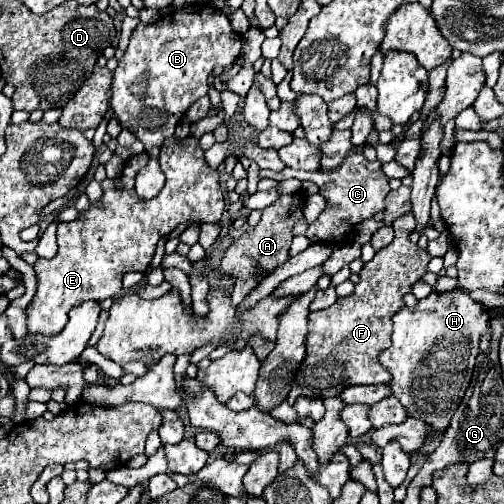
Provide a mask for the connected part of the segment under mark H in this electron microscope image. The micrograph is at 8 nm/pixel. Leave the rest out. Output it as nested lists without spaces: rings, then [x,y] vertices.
[[[460,290],[442,294],[432,292],[428,298],[420,300],[414,308],[402,308],[392,320],[394,320],[392,344],[378,356],[380,364],[392,374],[392,380],[388,382],[390,392],[402,402],[410,418],[418,418],[428,424],[430,428],[428,436],[444,432],[450,426],[450,420],[470,384],[476,354],[480,352],[478,340],[488,330],[488,310]]]

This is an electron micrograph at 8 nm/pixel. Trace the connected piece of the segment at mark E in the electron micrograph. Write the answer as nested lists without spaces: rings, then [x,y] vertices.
[[[194,136],[186,138],[184,142],[178,142],[176,138],[168,138],[160,152],[160,166],[166,174],[166,184],[162,192],[152,200],[140,200],[134,190],[134,178],[142,166],[148,164],[146,152],[134,156],[130,162],[124,164],[120,182],[122,188],[118,190],[112,180],[104,180],[104,198],[102,208],[94,206],[88,212],[80,212],[80,218],[74,222],[62,222],[58,226],[58,254],[52,260],[38,258],[34,264],[38,288],[36,294],[28,306],[28,332],[32,334],[58,334],[66,326],[68,312],[76,304],[82,304],[86,300],[106,300],[114,298],[122,290],[122,276],[126,272],[144,272],[154,256],[156,244],[164,234],[170,234],[184,222],[220,222],[222,214],[226,210],[224,204],[224,192],[220,190],[220,176],[216,170],[212,170],[204,160],[204,150],[200,148],[198,140]]]

